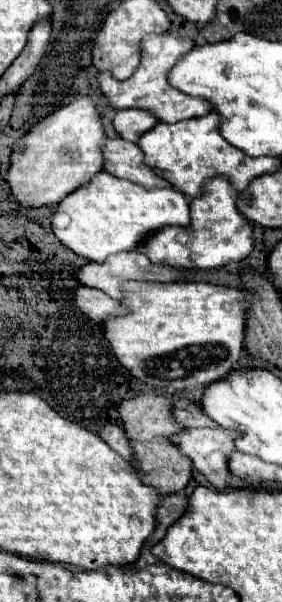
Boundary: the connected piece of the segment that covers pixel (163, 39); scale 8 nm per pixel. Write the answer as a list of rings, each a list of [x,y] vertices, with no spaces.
[[[148,34],[142,42],[142,62],[140,68],[128,78],[118,80],[110,72],[100,72],[100,88],[110,100],[110,106],[114,110],[122,108],[144,108],[154,112],[162,122],[180,122],[190,118],[200,118],[212,110],[212,104],[204,98],[194,98],[182,94],[178,88],[174,88],[168,82],[168,74],[172,66],[176,66],[192,48],[196,48],[196,42],[188,36],[174,36],[174,34]]]

